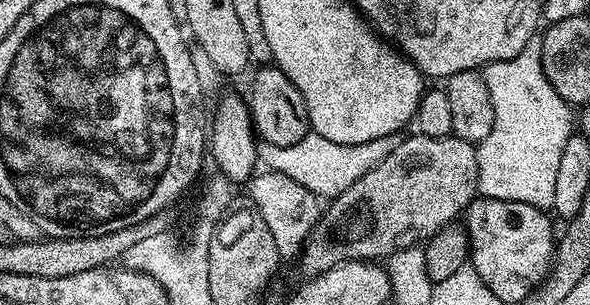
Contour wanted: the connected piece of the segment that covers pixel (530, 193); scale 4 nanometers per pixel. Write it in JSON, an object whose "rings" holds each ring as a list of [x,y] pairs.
{"rings":[[[531,39],[519,53],[519,57],[490,62],[482,67],[484,80],[489,80],[487,87],[493,96],[493,132],[478,143],[479,180],[484,198],[496,198],[506,202],[524,202],[533,204],[539,210],[550,211],[553,207],[553,187],[557,185],[557,168],[561,165],[561,151],[571,138],[572,107],[549,84],[541,64],[541,41]]]}

